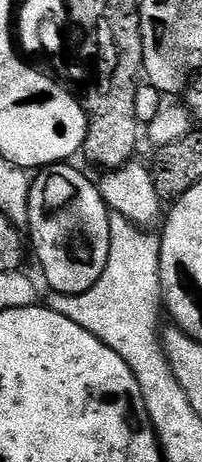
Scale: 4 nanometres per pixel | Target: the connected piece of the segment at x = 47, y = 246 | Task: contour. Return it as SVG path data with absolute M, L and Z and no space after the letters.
M73 164L47 166L41 174L29 183L29 224L28 237L31 239L31 250L37 253L37 262L45 273L46 287L55 293L67 295L83 294L103 275L107 267L108 252L111 250L110 209L101 198L96 181L85 174L80 174Z

